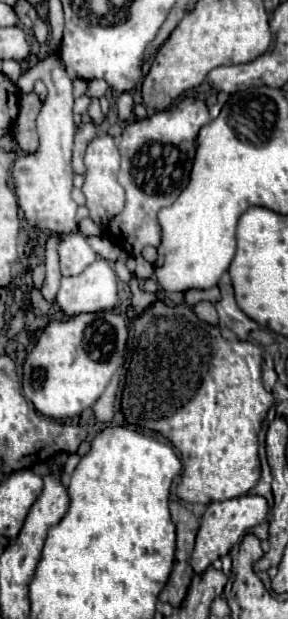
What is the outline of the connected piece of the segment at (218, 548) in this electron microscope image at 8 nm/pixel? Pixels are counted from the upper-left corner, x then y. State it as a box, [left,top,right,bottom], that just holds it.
[191,494,269,574]

